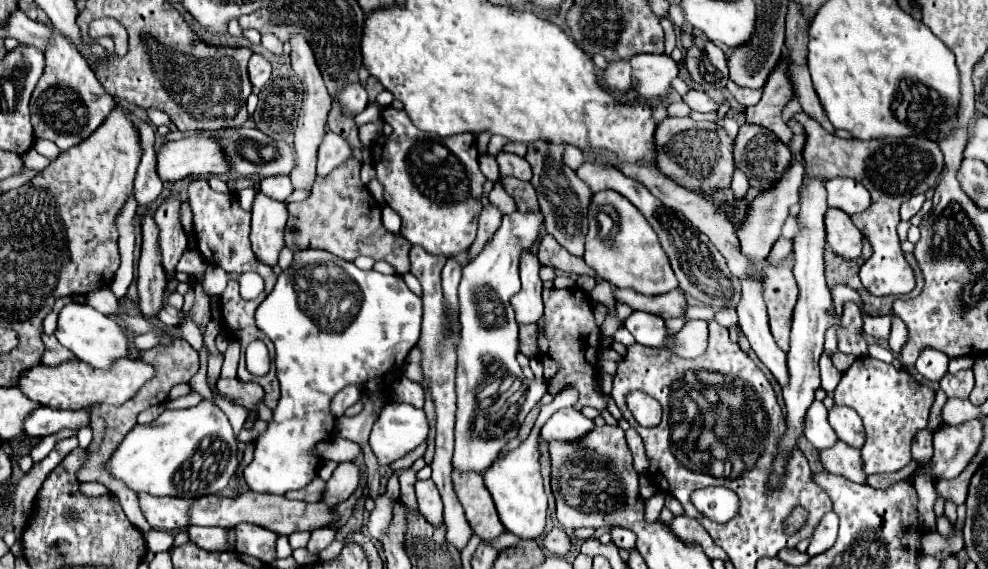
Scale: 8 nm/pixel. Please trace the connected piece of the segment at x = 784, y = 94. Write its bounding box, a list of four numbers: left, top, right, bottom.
[746,58,792,146]

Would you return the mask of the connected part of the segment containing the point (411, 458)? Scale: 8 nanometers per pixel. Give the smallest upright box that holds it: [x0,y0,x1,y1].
[390,442,426,470]

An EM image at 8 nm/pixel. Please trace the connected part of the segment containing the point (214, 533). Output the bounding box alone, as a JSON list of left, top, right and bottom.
[188,526,232,552]

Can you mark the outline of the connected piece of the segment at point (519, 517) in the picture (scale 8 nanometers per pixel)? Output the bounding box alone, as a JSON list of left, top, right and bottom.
[484,389,578,538]

